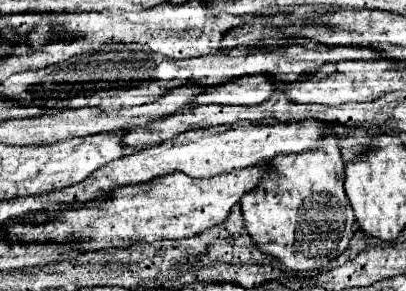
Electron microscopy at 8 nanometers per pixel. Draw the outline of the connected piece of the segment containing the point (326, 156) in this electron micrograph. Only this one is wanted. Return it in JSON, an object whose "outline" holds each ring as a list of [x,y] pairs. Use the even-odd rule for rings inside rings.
{"outline":[[[331,133],[317,149],[277,155],[269,165],[265,165],[271,169],[271,173],[265,175],[265,179],[255,191],[247,193],[245,199],[241,199],[243,221],[253,239],[253,245],[257,245],[263,253],[271,255],[273,259],[277,259],[289,273],[297,273],[297,275],[315,273],[317,275],[317,271],[329,271],[329,267],[337,265],[337,257],[347,249],[353,237],[355,215],[343,191],[345,163],[341,159],[339,147],[329,137]]]}

